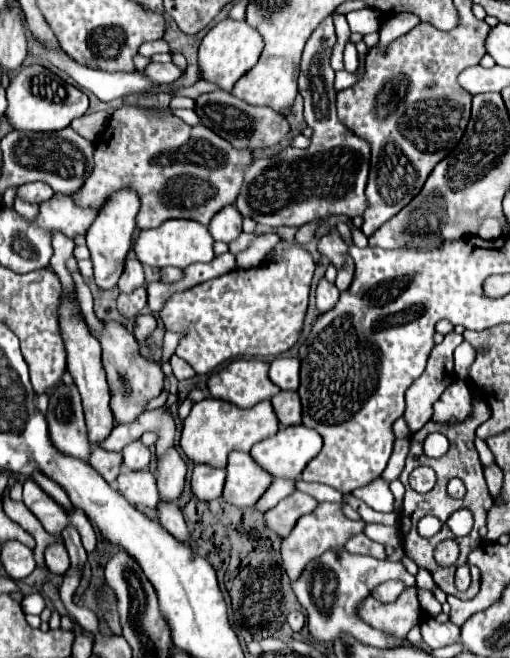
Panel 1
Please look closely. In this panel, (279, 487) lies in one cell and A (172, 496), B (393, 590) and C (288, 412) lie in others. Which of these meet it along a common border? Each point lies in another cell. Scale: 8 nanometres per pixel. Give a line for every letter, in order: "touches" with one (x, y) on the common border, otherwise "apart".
A: apart
B: apart
C: apart

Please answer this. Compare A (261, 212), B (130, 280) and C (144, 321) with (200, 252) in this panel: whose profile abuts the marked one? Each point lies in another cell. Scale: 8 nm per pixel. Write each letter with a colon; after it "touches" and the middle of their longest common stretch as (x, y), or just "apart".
A: apart
B: touches (138, 259)
C: apart

